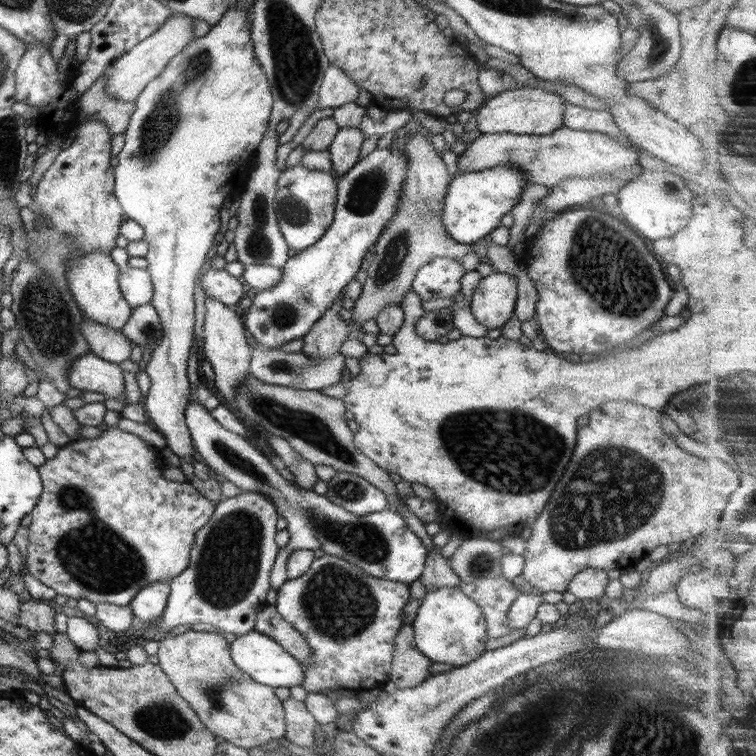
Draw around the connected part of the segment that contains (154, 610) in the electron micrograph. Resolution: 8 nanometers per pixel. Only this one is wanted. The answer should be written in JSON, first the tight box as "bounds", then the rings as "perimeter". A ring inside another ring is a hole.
{"bounds":[128,581,169,627],"perimeter":[[[168,581],[153,582],[141,588],[128,605],[132,616],[143,622],[144,627],[157,624],[165,609],[169,591]]]}

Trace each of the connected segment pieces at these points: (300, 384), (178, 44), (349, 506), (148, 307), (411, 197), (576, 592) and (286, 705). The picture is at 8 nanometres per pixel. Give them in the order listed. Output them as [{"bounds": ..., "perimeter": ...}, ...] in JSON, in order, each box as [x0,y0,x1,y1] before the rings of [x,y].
[{"bounds":[249,341,345,390],"perimeter":[[[250,341],[251,359],[249,359],[249,373],[255,379],[279,386],[296,388],[299,390],[323,390],[327,386],[333,386],[341,380],[343,375],[345,356],[343,353],[335,353],[326,359],[315,361],[311,357],[299,352],[283,352],[281,349],[257,349]]]},{"bounds":[105,14,193,102],"perimeter":[[[175,14],[171,16],[156,32],[153,32],[146,40],[135,44],[129,52],[118,57],[107,69],[107,83],[105,92],[113,100],[119,102],[134,102],[145,85],[157,77],[165,66],[192,40],[193,26],[191,18]]]},{"bounds":[324,471,388,517],"perimeter":[[[337,471],[327,485],[324,496],[332,504],[355,516],[361,517],[388,508],[384,492],[356,474]]]},{"bounds":[118,302,161,352],"perimeter":[[[149,302],[131,309],[127,322],[118,330],[131,341],[132,346],[147,347],[149,352],[161,339],[161,324],[153,305]]]},{"bounds":[349,126,472,328],"perimeter":[[[421,126],[405,142],[403,153],[407,158],[407,170],[401,186],[403,196],[397,202],[397,213],[391,216],[391,224],[387,229],[383,229],[376,239],[367,279],[362,284],[359,296],[353,301],[352,308],[349,309],[351,312],[349,325],[355,323],[357,327],[362,328],[363,323],[369,318],[377,317],[385,305],[399,304],[409,291],[417,270],[431,258],[445,256],[457,260],[472,250],[470,245],[453,241],[439,221],[439,212],[443,208],[441,198],[444,198],[451,174],[443,160],[436,154],[433,145],[427,141],[432,135]]]},{"bounds":[565,568,607,601],"perimeter":[[[585,568],[577,572],[569,582],[565,592],[570,592],[577,601],[585,601],[587,598],[604,599],[603,589],[607,584],[606,571],[595,568]]]},{"bounds":[282,697,318,749],"perimeter":[[[291,697],[282,700],[285,725],[284,738],[299,747],[314,749],[313,728],[318,725],[306,706]]]}]

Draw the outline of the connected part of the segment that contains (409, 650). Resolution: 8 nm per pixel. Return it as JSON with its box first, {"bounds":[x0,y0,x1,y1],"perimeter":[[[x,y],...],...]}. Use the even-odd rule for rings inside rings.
{"bounds":[388,624,431,689],"perimeter":[[[403,624],[394,640],[388,680],[397,689],[413,688],[430,675],[431,663],[416,649],[411,624]]]}

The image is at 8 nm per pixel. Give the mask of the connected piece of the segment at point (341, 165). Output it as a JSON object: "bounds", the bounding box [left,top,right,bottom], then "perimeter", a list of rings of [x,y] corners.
{"bounds":[328,127,363,179],"perimeter":[[[348,127],[337,132],[328,148],[336,179],[341,178],[358,161],[359,146],[363,140],[359,129]]]}

